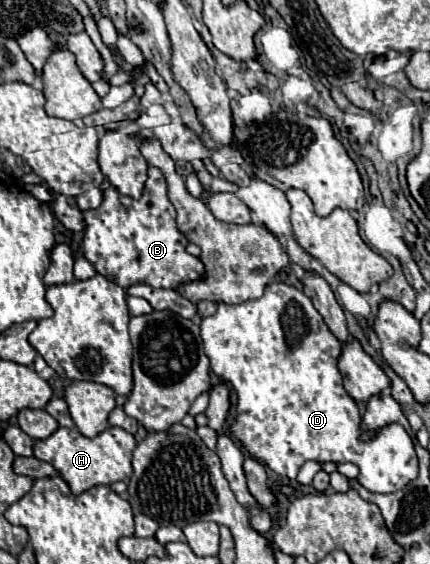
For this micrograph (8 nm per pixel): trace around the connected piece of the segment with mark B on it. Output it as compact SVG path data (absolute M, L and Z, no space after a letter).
M148 168L148 180L140 200L122 196L116 188L108 188L100 208L84 212L84 258L98 274L108 276L122 288L132 284L176 288L180 282L192 282L204 276L200 258L186 252L188 240L176 226L176 210L170 204L166 190L162 172L158 168Z

